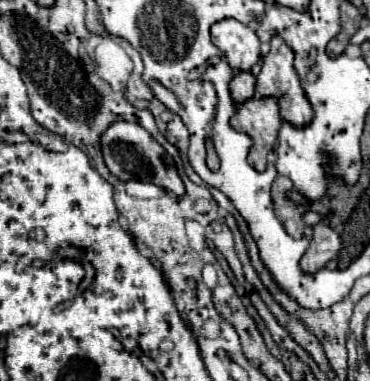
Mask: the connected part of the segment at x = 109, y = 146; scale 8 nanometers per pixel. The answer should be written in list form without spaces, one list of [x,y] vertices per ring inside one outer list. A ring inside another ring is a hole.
[[[114,122],[104,134],[102,134],[102,154],[108,170],[120,178],[126,180],[140,180],[140,182],[152,182],[164,190],[174,192],[176,196],[184,196],[184,184],[176,172],[172,156],[166,154],[166,150],[138,124],[134,122]]]

